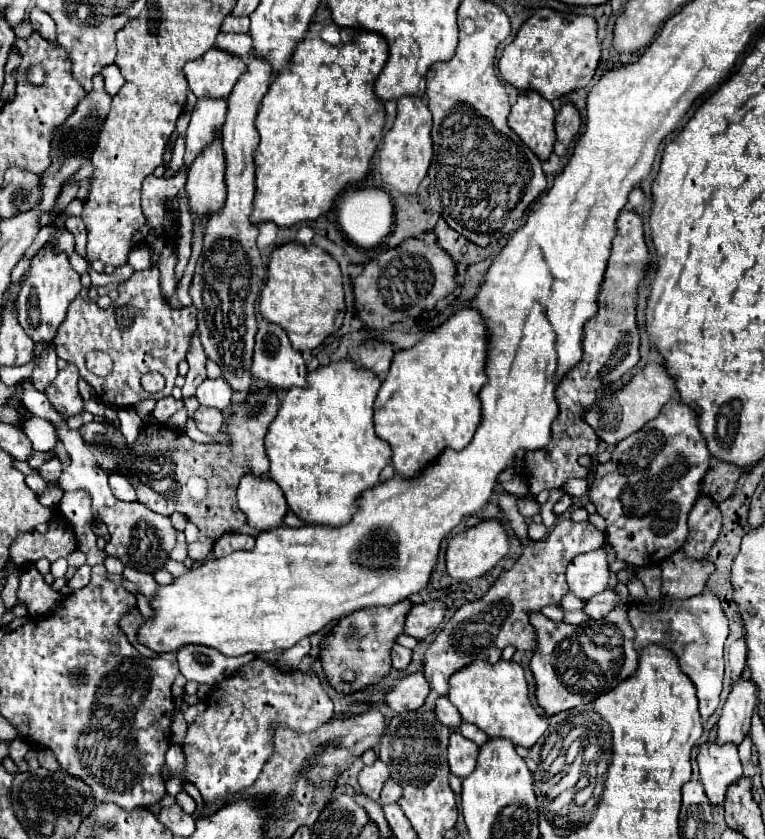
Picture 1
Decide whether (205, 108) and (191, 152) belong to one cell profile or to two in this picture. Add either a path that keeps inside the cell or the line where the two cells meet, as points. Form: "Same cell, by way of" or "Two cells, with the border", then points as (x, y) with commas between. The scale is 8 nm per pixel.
Same cell, by way of (193, 146)

